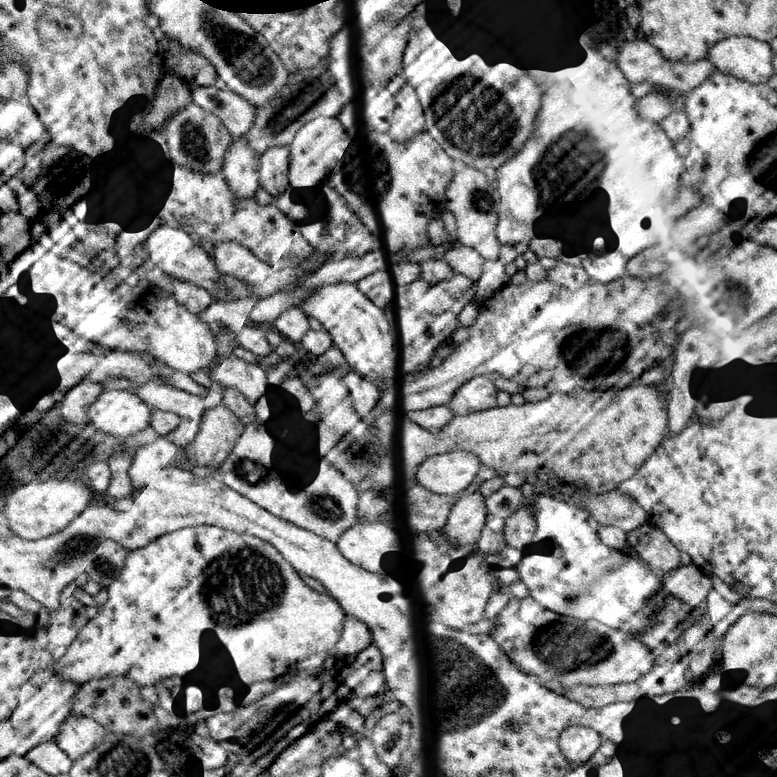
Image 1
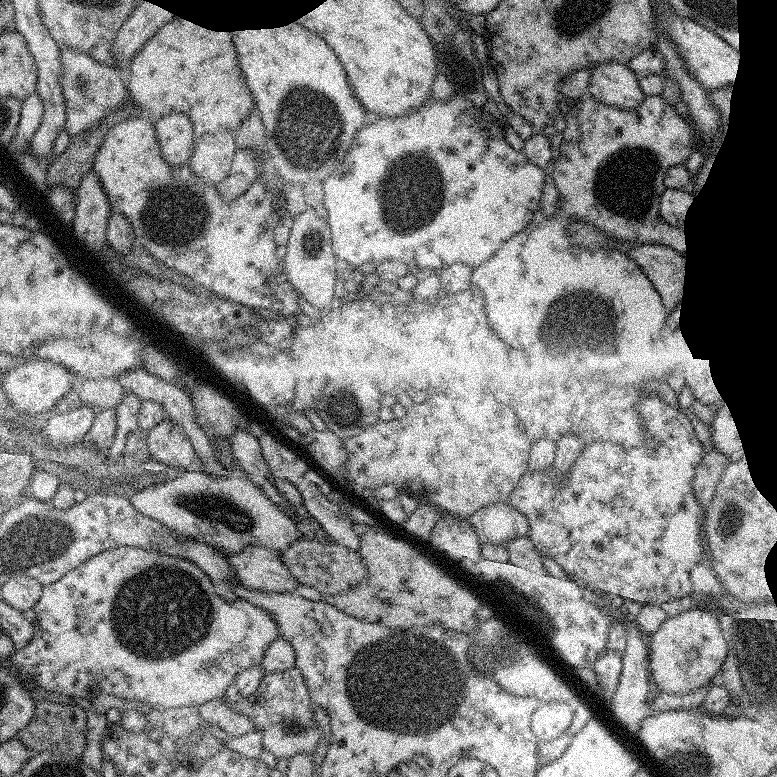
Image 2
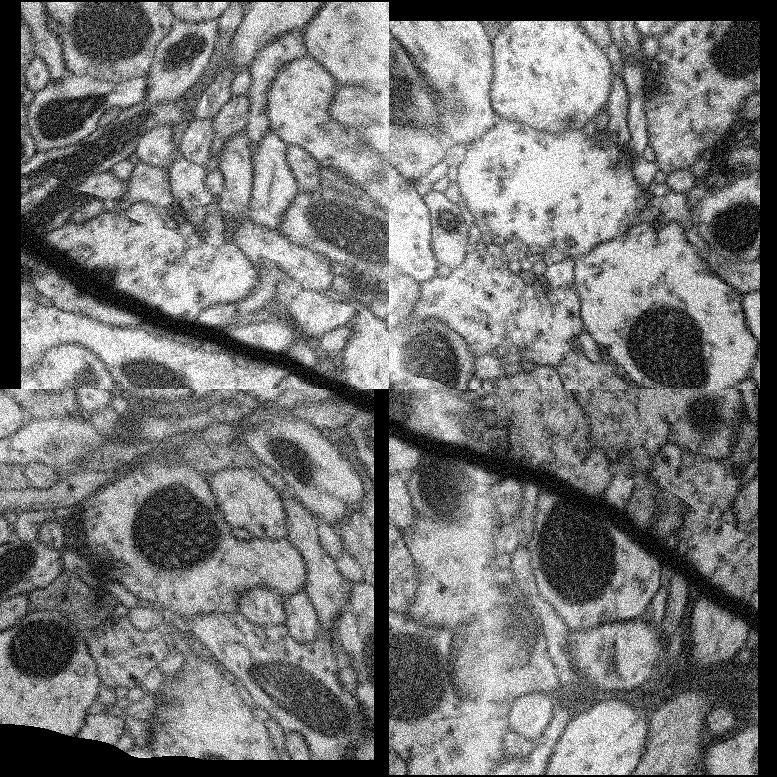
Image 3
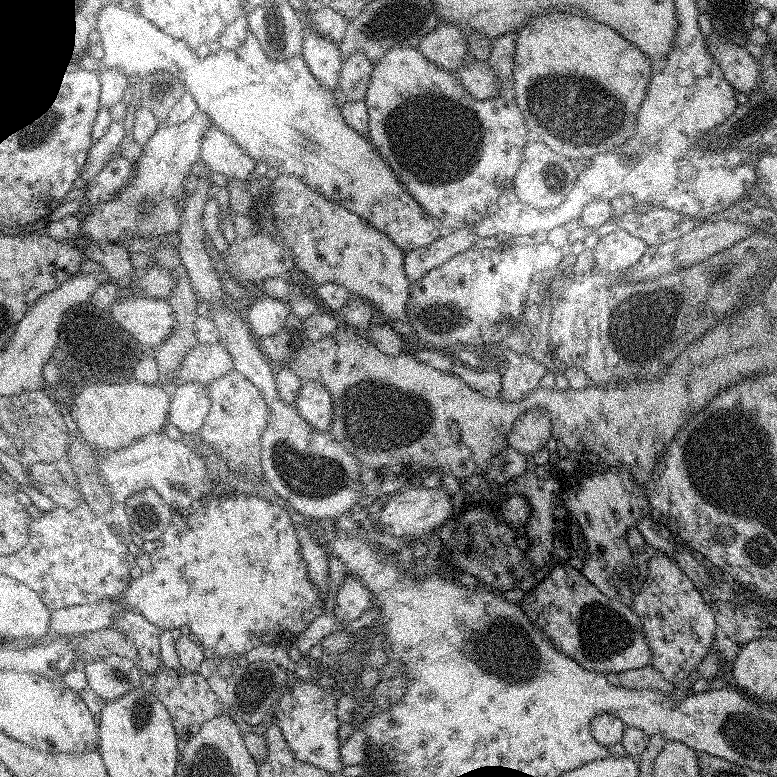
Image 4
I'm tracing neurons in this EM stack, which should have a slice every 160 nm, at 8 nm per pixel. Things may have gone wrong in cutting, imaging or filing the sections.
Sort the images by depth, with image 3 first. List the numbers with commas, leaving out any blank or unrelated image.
3, 2, 1, 4

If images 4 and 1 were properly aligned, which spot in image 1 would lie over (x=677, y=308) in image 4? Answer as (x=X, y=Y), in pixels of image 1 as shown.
(x=639, y=338)

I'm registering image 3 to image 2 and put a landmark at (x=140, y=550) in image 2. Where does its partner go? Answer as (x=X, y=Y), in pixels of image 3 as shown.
(x=168, y=464)

